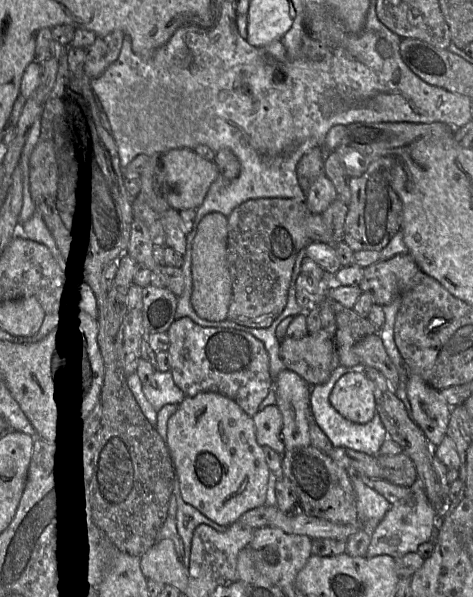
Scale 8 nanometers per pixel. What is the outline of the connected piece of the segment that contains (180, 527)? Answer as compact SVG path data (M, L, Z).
M176 471L173 495L175 496L177 502L177 512L175 517L176 528L184 547L182 564L184 570L186 571L186 575L188 575L191 541L195 528L200 524L205 524L211 528L216 529L217 531L224 531L227 527L214 523L205 517L202 513L200 513L196 508L183 501L180 494L179 481L177 479Z

